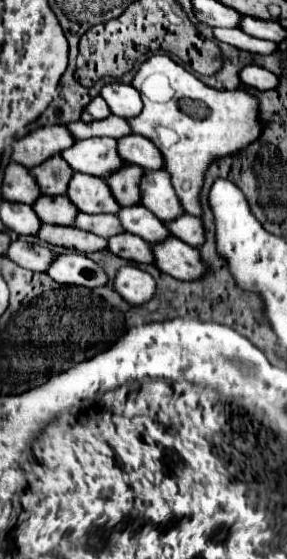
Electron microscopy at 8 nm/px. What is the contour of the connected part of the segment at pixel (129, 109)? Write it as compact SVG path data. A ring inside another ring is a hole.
M111 82L101 88L101 98L107 102L111 114L117 114L121 118L137 116L143 108L141 96L131 84L123 82Z

